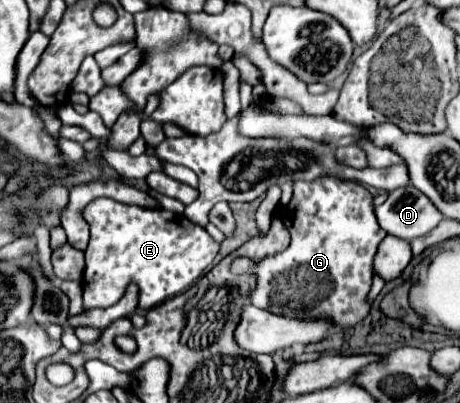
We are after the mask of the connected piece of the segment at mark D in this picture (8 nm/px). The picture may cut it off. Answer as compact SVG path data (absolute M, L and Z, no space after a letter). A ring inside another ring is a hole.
M415 186L393 190L387 200L375 208L375 216L387 234L403 240L423 236L443 220L443 214Z

